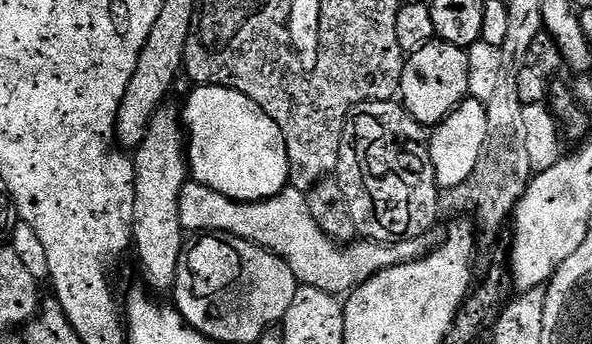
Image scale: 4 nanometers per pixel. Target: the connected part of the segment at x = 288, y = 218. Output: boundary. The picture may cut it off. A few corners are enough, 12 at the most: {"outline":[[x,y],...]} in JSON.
{"outline":[[187,181],[183,231],[272,252],[299,283],[346,296],[429,254],[423,236],[339,244],[306,194],[237,202]]}

